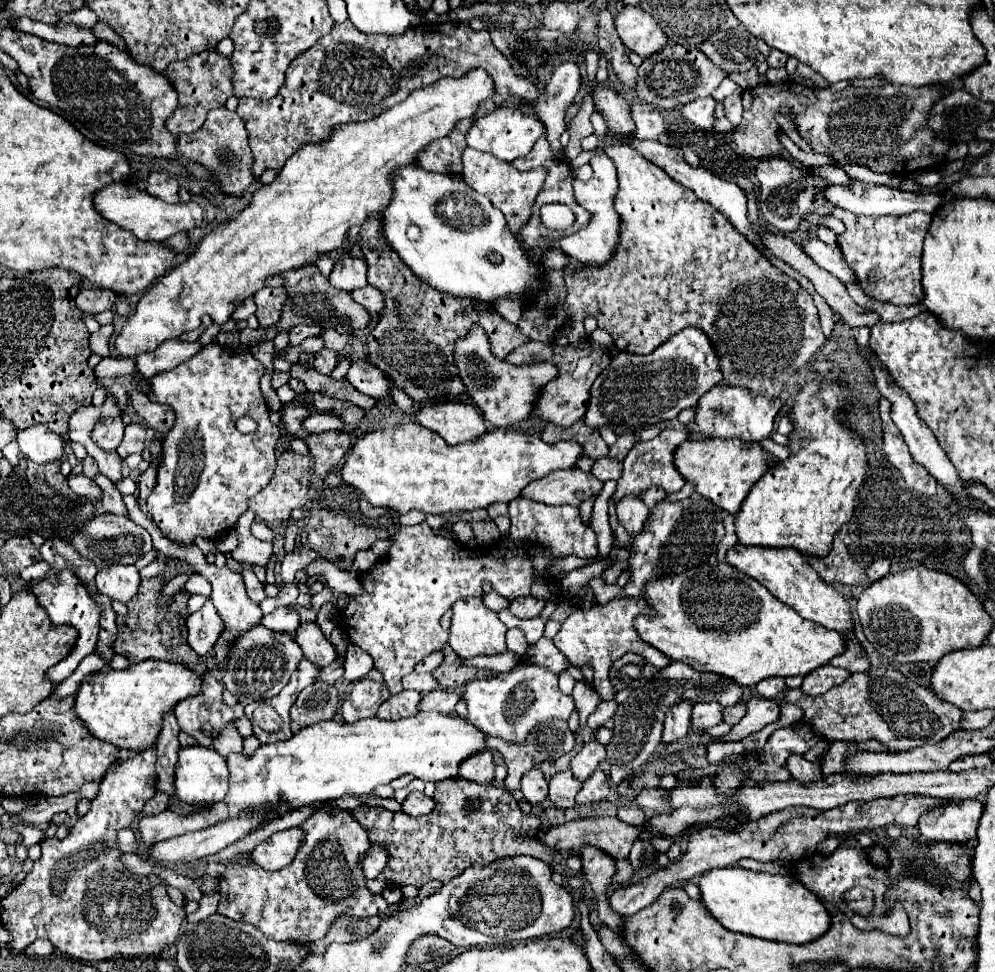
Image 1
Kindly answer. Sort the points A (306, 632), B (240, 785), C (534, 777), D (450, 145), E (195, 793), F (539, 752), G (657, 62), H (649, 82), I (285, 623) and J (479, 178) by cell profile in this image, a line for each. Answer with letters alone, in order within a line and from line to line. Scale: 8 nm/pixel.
A
B
C
D
E
F
G H
I
J

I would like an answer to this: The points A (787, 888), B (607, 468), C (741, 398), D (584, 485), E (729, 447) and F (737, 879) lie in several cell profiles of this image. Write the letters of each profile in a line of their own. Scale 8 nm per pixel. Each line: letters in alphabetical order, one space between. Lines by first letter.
A F
B
C
D
E

